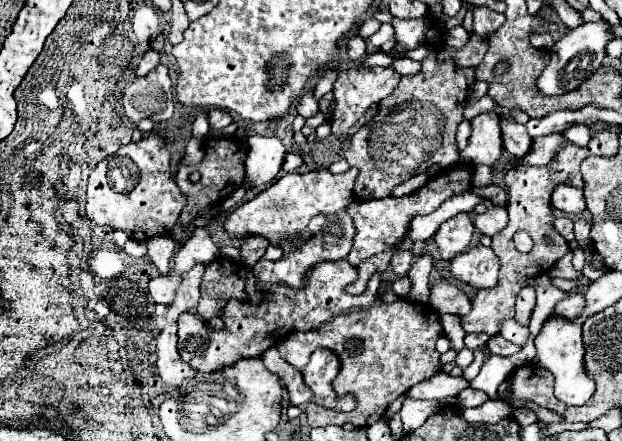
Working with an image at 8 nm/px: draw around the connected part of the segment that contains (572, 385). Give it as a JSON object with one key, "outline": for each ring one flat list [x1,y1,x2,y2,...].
{"outline":[[555,315,553,319,549,317,543,323,541,333,535,337,535,347,537,347,537,355,533,361,555,375,555,397,567,405,585,405,595,391,595,383,587,377,583,367,585,349,581,341,581,321,571,323,559,315]]}

